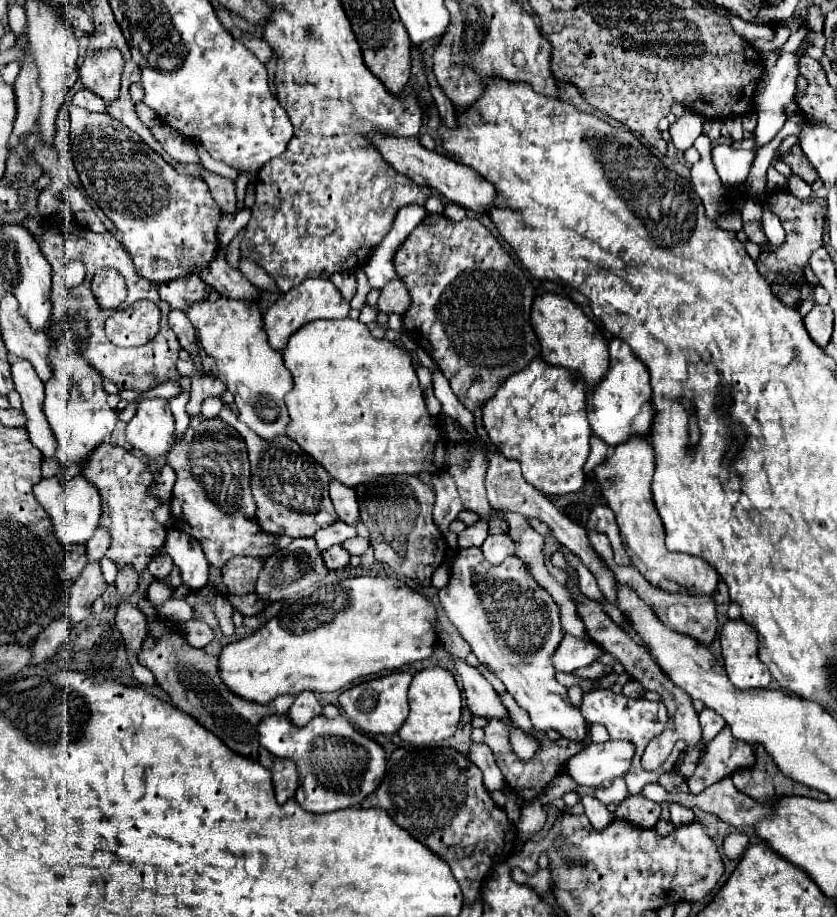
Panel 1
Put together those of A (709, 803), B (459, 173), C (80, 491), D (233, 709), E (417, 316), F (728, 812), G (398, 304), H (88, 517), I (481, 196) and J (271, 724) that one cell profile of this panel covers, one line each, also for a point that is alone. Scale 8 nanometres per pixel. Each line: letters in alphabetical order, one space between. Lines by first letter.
A F
B I
C H
D
E
G
J

